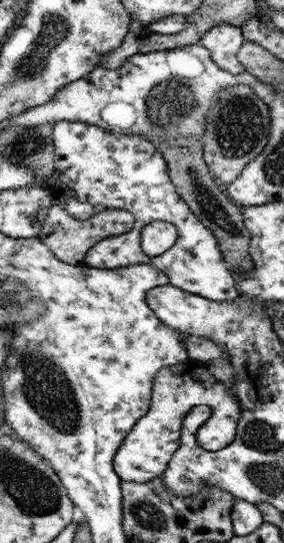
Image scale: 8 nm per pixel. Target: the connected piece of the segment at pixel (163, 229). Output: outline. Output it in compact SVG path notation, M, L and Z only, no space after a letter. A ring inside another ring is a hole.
M157 220L150 222L141 233L142 251L149 256L158 256L168 251L178 240L174 224Z

